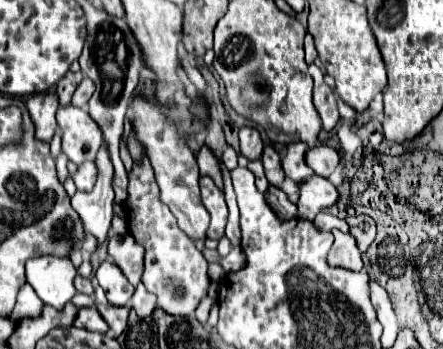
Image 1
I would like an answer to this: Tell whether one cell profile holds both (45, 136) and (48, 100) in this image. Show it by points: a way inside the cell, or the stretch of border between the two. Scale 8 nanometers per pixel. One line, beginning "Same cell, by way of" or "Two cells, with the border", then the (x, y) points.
Same cell, by way of (44, 118)

